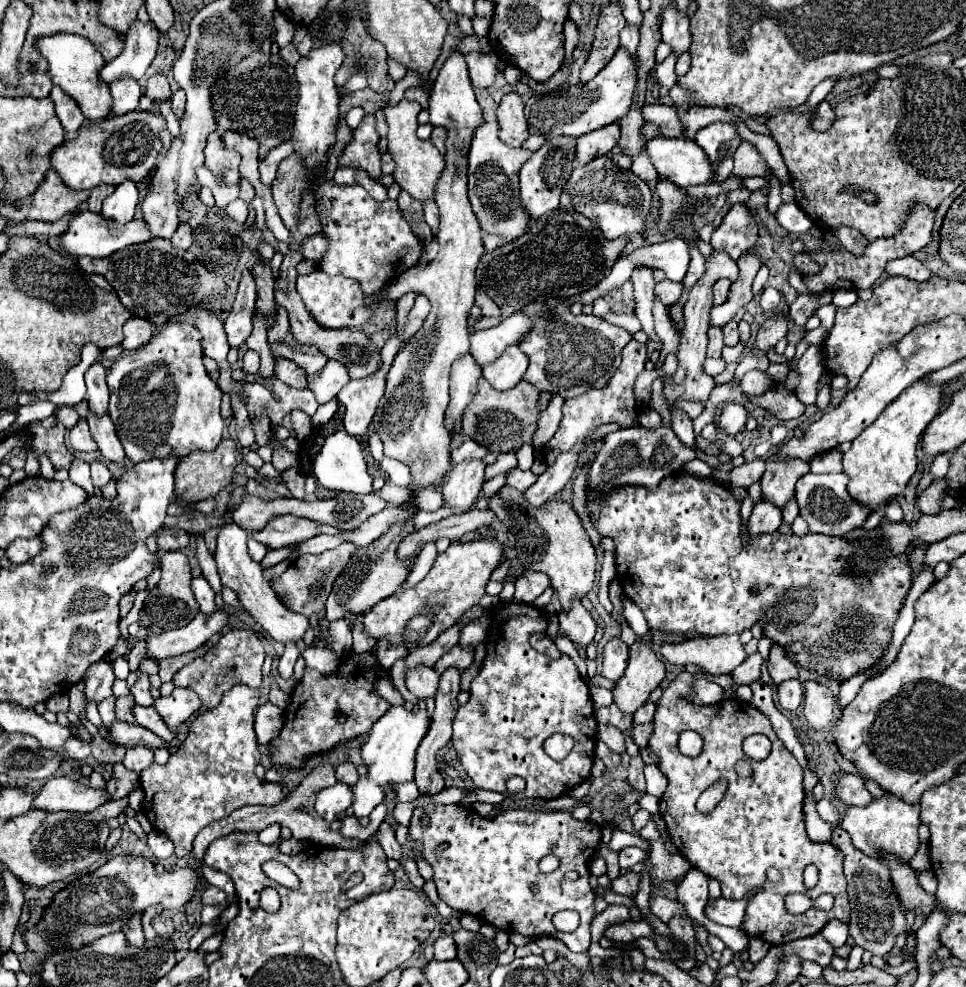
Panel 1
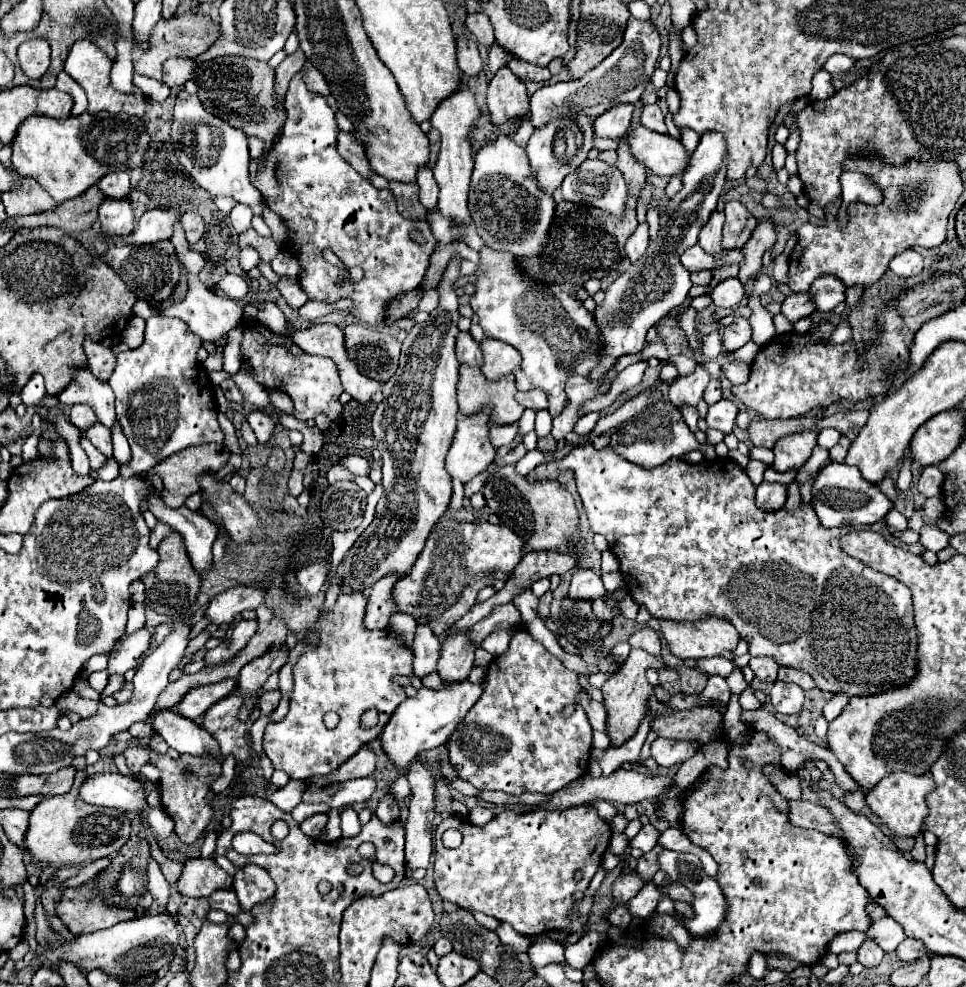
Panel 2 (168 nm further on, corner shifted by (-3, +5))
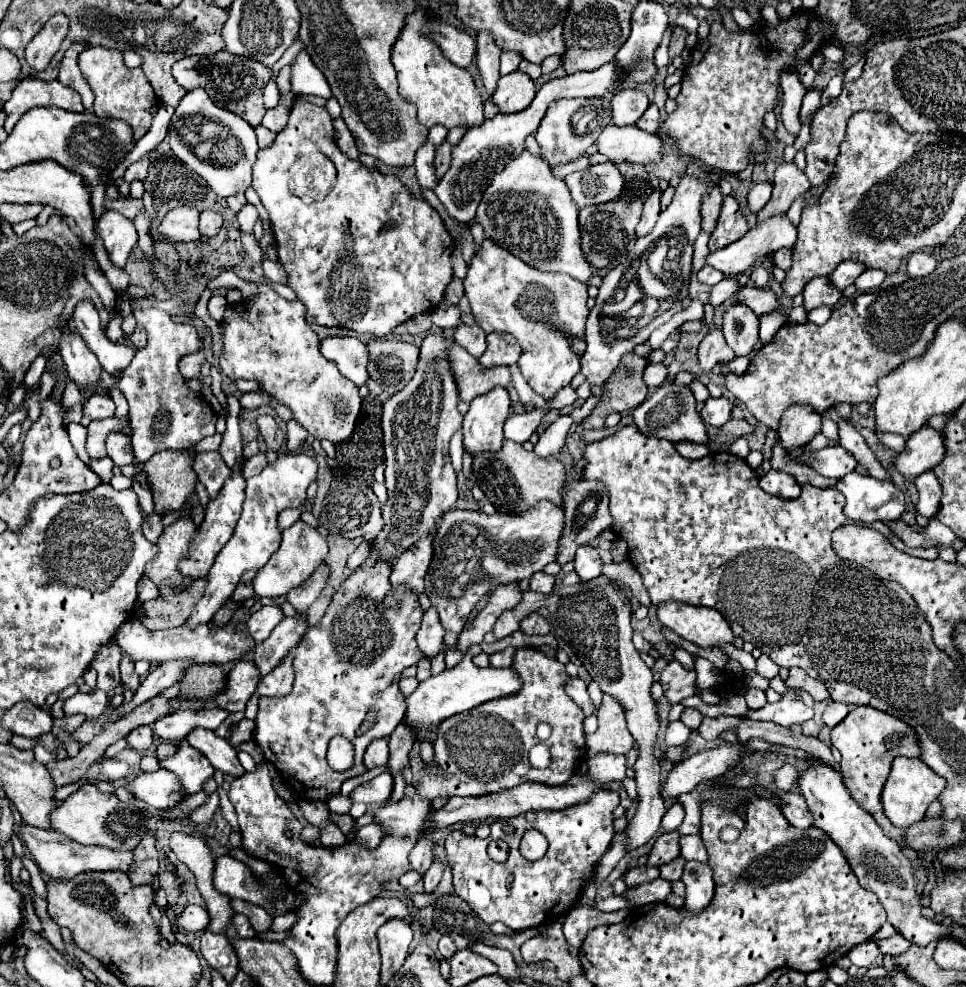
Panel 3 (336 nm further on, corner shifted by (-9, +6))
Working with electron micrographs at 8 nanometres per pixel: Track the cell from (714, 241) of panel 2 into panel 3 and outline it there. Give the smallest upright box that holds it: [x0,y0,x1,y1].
[701,185,723,233]

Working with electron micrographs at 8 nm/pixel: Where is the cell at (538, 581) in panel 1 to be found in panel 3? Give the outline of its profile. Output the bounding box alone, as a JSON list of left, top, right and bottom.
[529,573,555,595]

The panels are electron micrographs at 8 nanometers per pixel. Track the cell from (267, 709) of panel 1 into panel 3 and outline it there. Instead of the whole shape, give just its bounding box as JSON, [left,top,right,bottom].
[257,653,293,697]

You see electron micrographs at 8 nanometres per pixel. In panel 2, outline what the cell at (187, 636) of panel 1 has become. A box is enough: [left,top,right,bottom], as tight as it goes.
[205,586,263,624]

